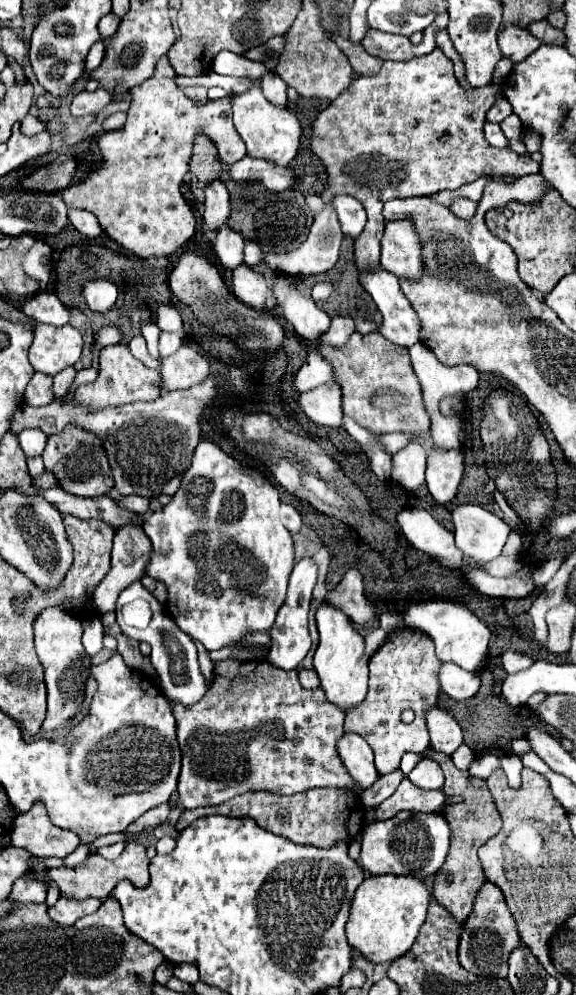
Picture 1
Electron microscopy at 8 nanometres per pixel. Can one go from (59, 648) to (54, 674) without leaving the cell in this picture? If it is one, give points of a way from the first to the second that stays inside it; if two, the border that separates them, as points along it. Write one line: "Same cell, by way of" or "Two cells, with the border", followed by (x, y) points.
Same cell, by way of (60, 662)

